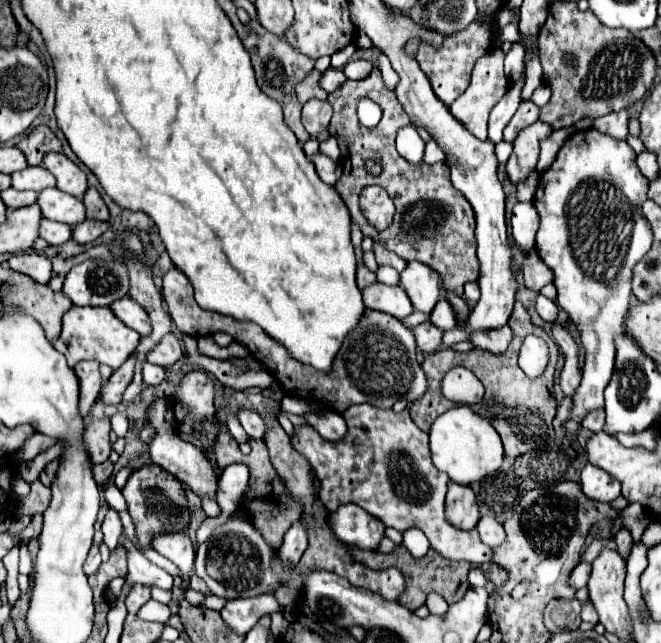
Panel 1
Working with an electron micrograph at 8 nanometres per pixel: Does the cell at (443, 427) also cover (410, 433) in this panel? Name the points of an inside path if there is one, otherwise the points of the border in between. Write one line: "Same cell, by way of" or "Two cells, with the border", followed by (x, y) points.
Two cells, with the border (429, 433), (430, 452), (433, 465), (435, 465), (435, 467), (437, 467), (439, 471), (446, 473), (449, 476), (450, 480)

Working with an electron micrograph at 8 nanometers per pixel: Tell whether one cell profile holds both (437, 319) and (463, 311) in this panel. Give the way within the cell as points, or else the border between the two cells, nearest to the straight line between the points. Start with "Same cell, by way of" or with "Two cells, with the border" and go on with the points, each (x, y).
Two cells, with the border (445, 295), (447, 301), (451, 303), (453, 309), (455, 310), (458, 319), (458, 326)

